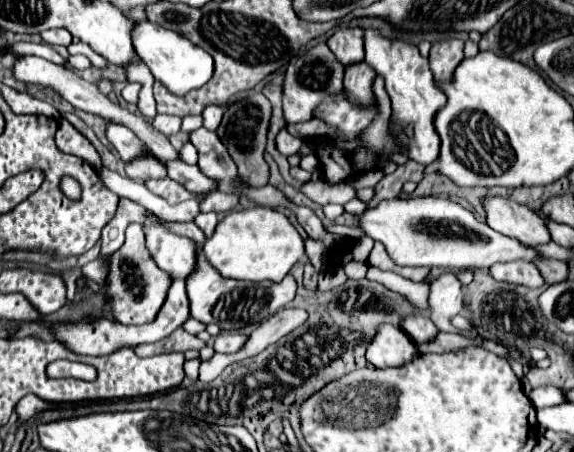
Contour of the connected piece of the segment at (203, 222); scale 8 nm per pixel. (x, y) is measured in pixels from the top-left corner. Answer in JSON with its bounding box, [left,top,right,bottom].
[195,213,217,238]

